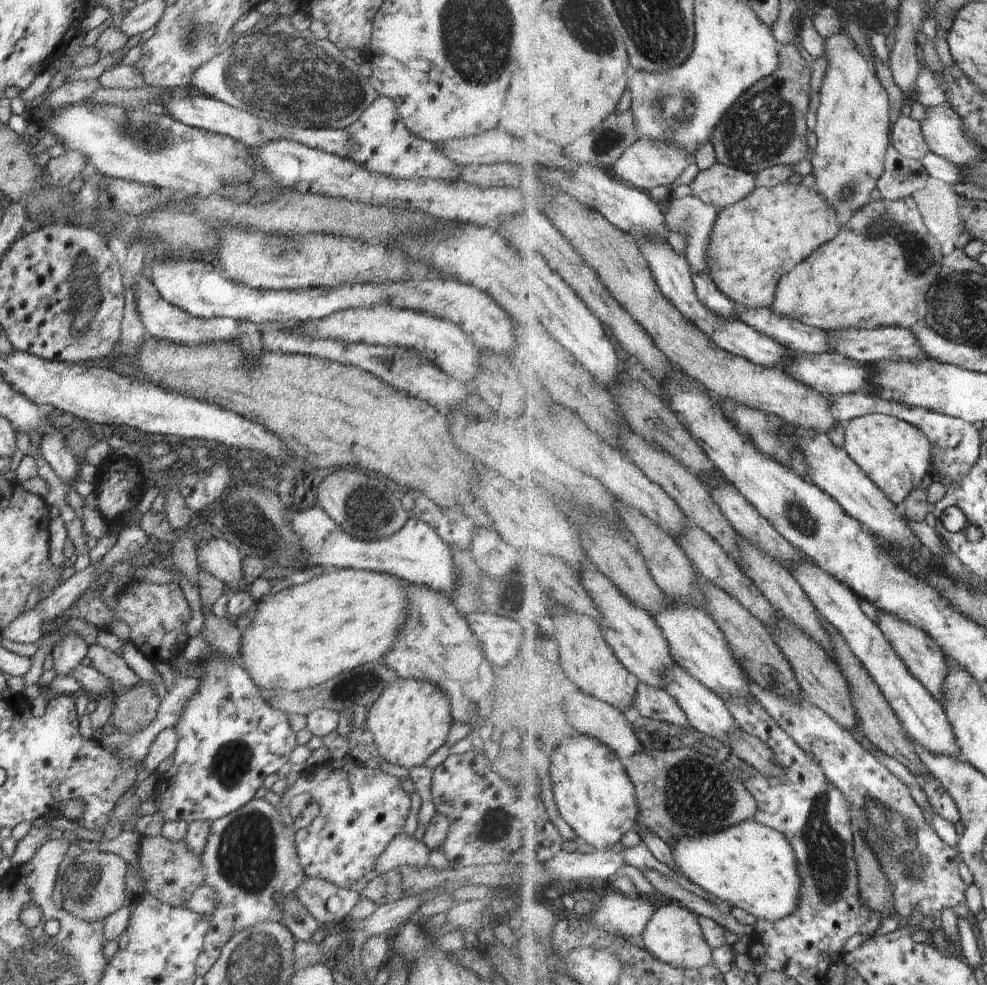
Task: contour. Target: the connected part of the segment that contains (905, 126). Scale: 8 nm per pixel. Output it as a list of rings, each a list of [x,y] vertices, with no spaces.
[[[901,114],[893,126],[893,146],[910,159],[921,161],[931,151],[923,124],[912,115]]]

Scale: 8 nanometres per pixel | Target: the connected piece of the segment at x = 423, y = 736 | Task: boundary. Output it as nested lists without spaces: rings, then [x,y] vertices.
[[[396,678],[366,709],[367,736],[376,744],[379,756],[406,770],[422,766],[446,744],[453,722],[448,696],[428,680]]]

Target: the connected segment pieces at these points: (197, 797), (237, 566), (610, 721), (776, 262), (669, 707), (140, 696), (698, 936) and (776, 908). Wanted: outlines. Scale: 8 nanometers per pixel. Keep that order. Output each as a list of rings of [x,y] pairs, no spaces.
[[[218,654],[216,658],[205,655],[198,663],[202,663],[200,682],[196,692],[187,696],[180,720],[174,726],[178,736],[174,761],[162,778],[157,779],[156,792],[160,792],[158,810],[162,812],[165,822],[204,820],[210,824],[213,820],[228,816],[254,799],[264,778],[276,774],[289,762],[291,752],[297,747],[296,733],[288,724],[288,714],[272,708],[262,698],[261,688],[254,684],[238,661]]]
[[[206,536],[195,546],[195,553],[199,570],[206,570],[226,586],[250,592],[250,586],[244,586],[242,554],[233,544],[222,538]]]
[[[580,692],[580,698],[576,698],[576,694],[574,694],[566,700],[566,708],[568,708],[568,718],[574,728],[578,728],[584,734],[590,734],[592,738],[598,738],[600,742],[604,742],[615,750],[620,758],[632,758],[642,749],[642,742],[634,730],[634,724],[629,719],[630,714],[618,710],[616,706],[612,706],[592,694]]]
[[[792,183],[774,188],[758,187],[748,198],[719,213],[712,234],[712,246],[708,252],[712,278],[738,304],[746,304],[752,308],[771,308],[778,298],[778,286],[782,282],[782,276],[796,268],[800,262],[804,262],[820,246],[834,240],[843,227],[838,221],[836,210],[828,205],[828,200],[810,187]]]
[[[650,684],[638,686],[637,700],[634,700],[635,713],[657,721],[670,722],[682,728],[692,725],[680,703],[666,689]]]
[[[150,683],[136,685],[127,690],[125,695],[113,699],[110,724],[120,732],[136,732],[148,726],[156,716],[160,698]]]
[[[679,902],[659,905],[652,922],[643,934],[645,947],[663,963],[678,968],[697,969],[714,965],[714,949],[706,940],[704,928],[700,924],[700,916],[684,907]]]
[[[755,818],[706,836],[684,836],[671,846],[678,870],[733,907],[752,912],[756,918],[778,922],[792,916],[802,900],[802,874],[798,855],[786,833],[763,825]]]

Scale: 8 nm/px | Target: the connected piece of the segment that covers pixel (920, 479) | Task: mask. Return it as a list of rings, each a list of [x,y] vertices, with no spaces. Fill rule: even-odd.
[[[872,413],[851,420],[847,424],[845,448],[890,500],[901,507],[920,484],[931,480],[928,470],[933,464],[933,444],[921,428],[902,418]]]

